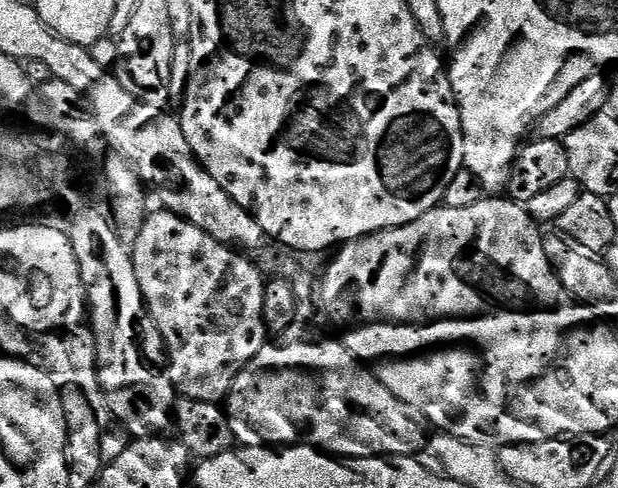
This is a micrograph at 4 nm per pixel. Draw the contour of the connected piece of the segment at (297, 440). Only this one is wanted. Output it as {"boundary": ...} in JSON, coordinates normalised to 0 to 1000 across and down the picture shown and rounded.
{"boundary":[[[479,660],[468,674],[443,686],[440,695],[430,701],[419,725],[400,742],[400,750],[380,775],[380,783],[371,801],[367,822],[367,850],[374,865],[379,904],[390,914],[505,914],[528,930],[537,930],[547,939],[589,939],[594,934],[675,934],[689,924],[691,912],[697,900],[697,871],[672,832],[659,832],[620,783],[613,783],[608,770],[592,748],[586,746],[578,732],[566,725],[563,713],[550,695],[537,697],[532,689],[511,689],[500,672],[492,672],[487,660]]]}

